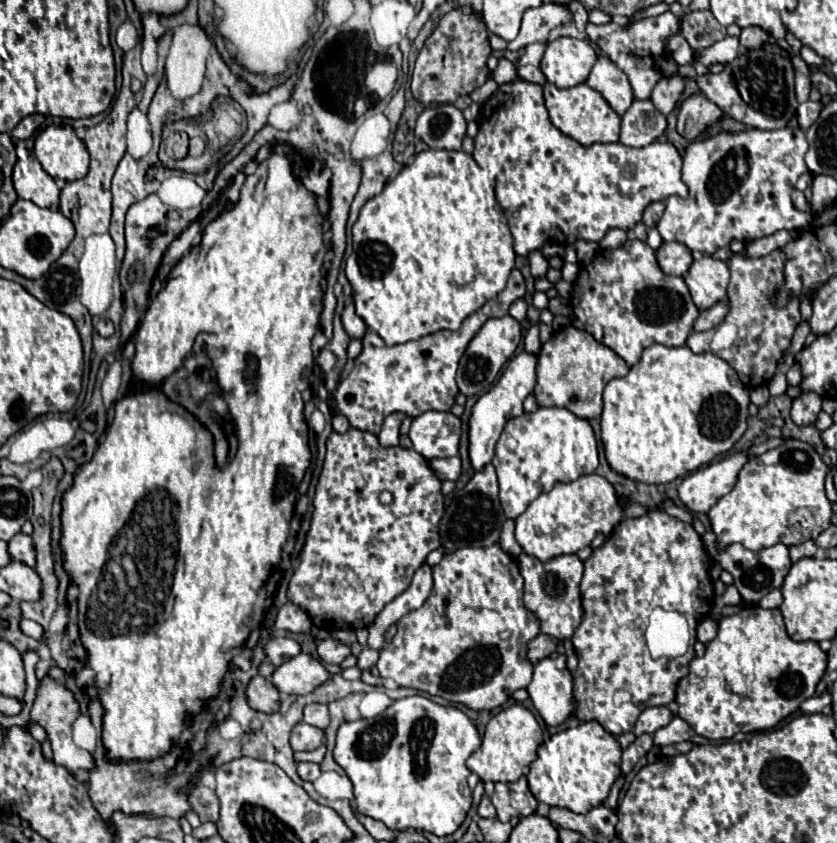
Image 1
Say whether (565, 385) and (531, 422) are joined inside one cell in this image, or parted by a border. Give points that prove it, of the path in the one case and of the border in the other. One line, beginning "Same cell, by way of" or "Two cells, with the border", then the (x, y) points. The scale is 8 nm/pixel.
Two cells, with the border (539, 406), (563, 407), (564, 409), (568, 409), (568, 411), (572, 411), (574, 415), (577, 415), (582, 419), (587, 419), (592, 422)

